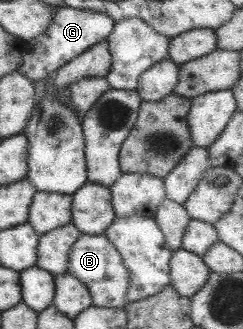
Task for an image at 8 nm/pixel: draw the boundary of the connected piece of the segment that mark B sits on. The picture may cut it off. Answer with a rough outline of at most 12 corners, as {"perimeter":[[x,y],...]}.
{"perimeter":[[80,233],[66,272],[92,305],[123,308],[129,274],[105,235]]}

